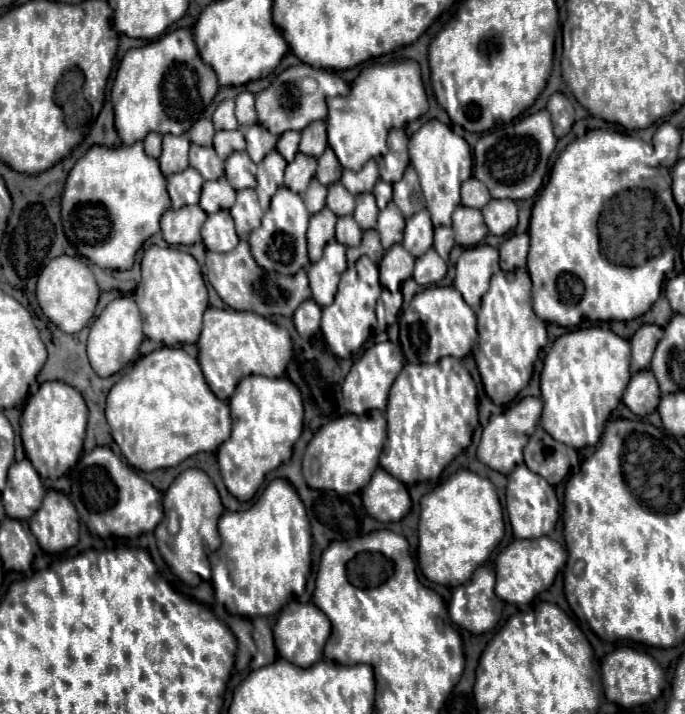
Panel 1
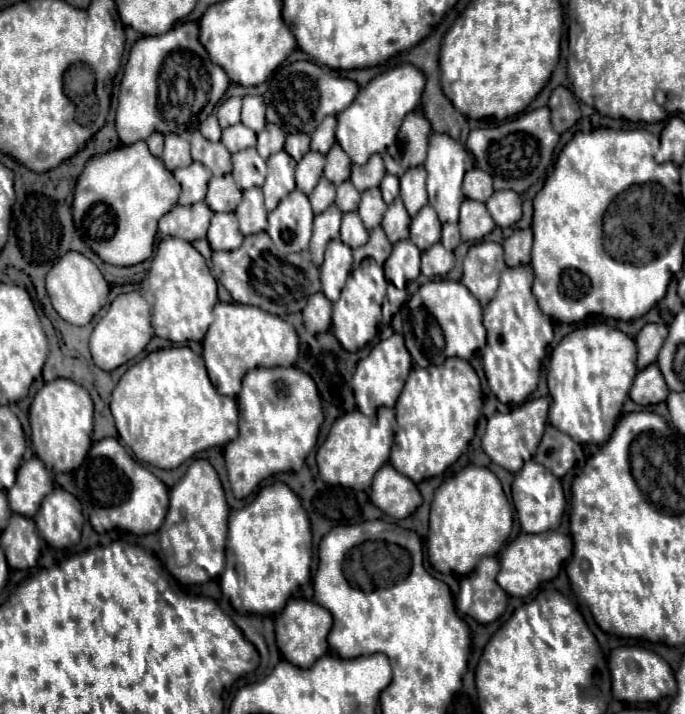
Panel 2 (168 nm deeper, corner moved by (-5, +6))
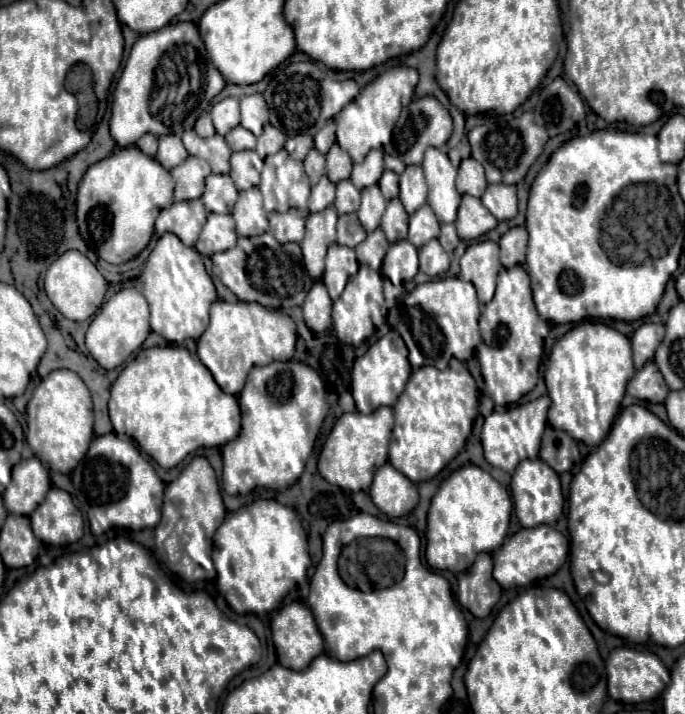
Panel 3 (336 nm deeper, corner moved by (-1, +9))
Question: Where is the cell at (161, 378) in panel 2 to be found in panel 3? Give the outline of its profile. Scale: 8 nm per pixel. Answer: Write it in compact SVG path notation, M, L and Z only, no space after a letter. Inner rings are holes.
M183 346L141 350L111 386L108 410L114 431L135 438L163 468L177 466L197 448L227 444L241 428L237 398L221 392L211 372Z

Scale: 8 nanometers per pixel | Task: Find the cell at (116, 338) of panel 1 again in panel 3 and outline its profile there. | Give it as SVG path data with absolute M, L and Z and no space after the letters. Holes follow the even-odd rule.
M123 288L115 292L109 302L105 302L99 312L95 314L93 322L89 324L85 344L89 354L97 360L97 364L105 370L113 370L119 364L123 364L149 336L149 306L143 294L135 288Z

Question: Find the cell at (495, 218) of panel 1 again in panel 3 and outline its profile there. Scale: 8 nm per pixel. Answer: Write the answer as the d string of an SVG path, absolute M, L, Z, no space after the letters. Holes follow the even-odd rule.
M491 184L481 196L481 202L499 222L511 220L517 214L517 196L511 184Z

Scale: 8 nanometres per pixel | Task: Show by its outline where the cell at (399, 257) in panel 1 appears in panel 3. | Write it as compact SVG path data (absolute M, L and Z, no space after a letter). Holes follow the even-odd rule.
M399 240L397 244L389 246L389 252L385 254L381 274L387 276L395 286L403 286L407 280L413 280L419 270L417 260L417 248L409 244L407 240Z

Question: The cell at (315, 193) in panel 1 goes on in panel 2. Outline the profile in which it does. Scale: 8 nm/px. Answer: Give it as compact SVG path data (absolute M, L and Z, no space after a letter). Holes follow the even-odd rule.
M321 177L319 183L317 183L317 187L313 189L313 193L309 195L313 213L319 215L321 211L325 211L325 207L333 205L333 199L335 199L335 185L329 183L325 177Z

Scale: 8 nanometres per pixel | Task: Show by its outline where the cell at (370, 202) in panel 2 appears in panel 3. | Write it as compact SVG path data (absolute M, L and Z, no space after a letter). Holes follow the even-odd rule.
M369 186L361 190L361 206L359 206L359 220L367 232L373 232L373 228L379 226L381 212L385 212L387 200L381 196L381 190L377 186Z

